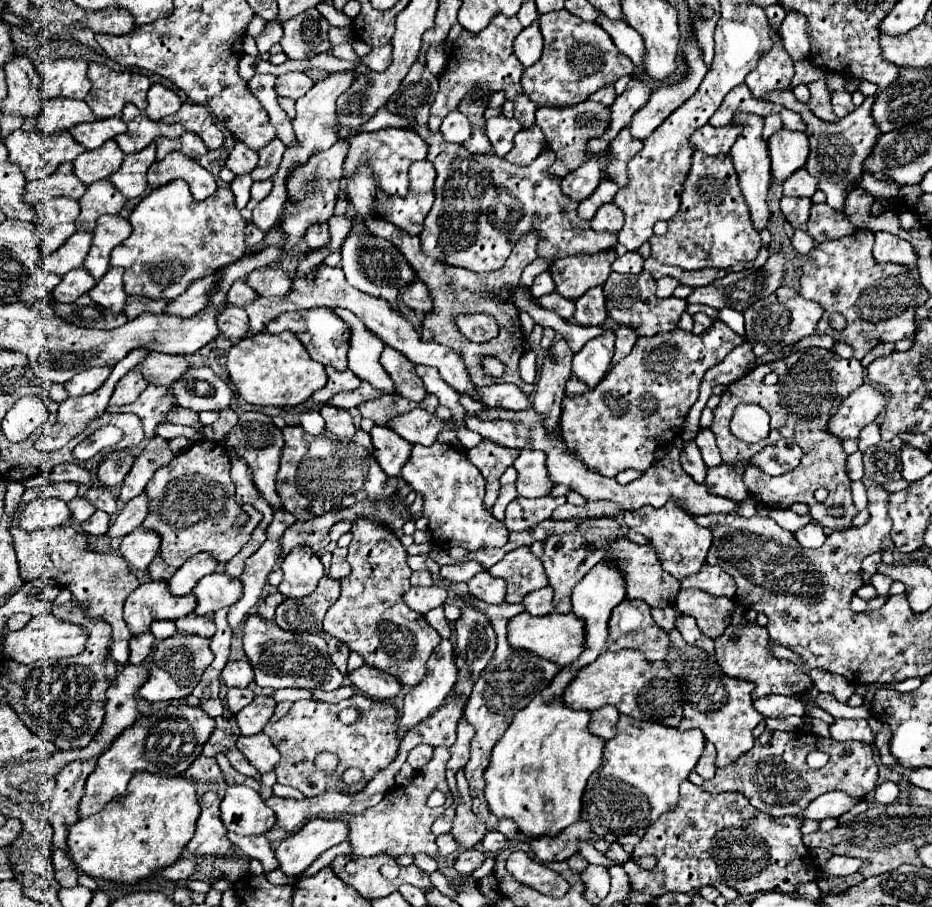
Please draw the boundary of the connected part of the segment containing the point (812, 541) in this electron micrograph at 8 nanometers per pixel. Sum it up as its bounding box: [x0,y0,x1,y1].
[794,523,826,549]

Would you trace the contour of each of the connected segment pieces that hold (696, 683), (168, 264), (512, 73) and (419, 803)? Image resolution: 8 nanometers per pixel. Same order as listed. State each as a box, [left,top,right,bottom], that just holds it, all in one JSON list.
[[666,629,764,767],[110,179,246,299],[428,17,536,133],[318,747,452,857]]

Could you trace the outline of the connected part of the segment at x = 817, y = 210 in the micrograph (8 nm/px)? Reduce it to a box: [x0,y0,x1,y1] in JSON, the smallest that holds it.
[808,203,856,243]

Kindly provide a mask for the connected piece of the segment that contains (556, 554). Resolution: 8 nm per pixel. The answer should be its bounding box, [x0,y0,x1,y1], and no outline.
[544,519,624,613]

